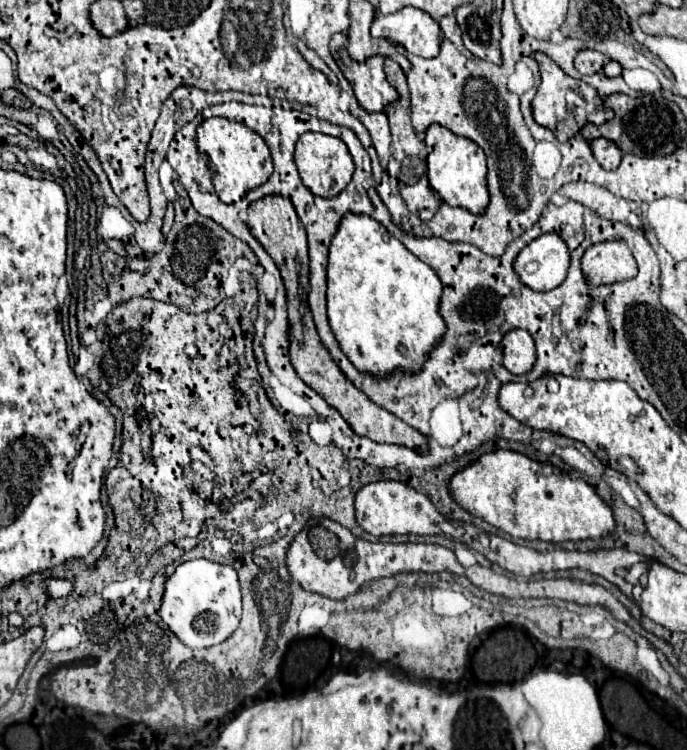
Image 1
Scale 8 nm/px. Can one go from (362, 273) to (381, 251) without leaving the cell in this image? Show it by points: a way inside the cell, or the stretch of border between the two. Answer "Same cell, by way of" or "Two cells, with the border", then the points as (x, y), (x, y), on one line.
Same cell, by way of (369, 261)

